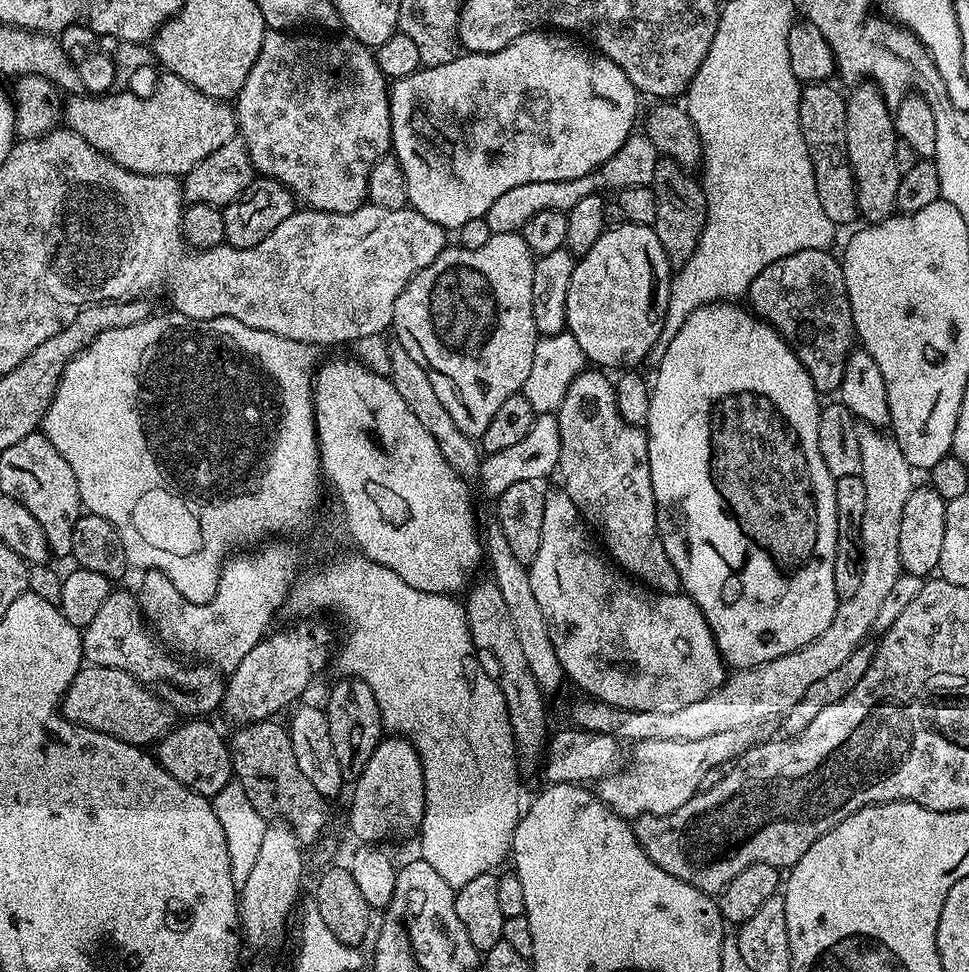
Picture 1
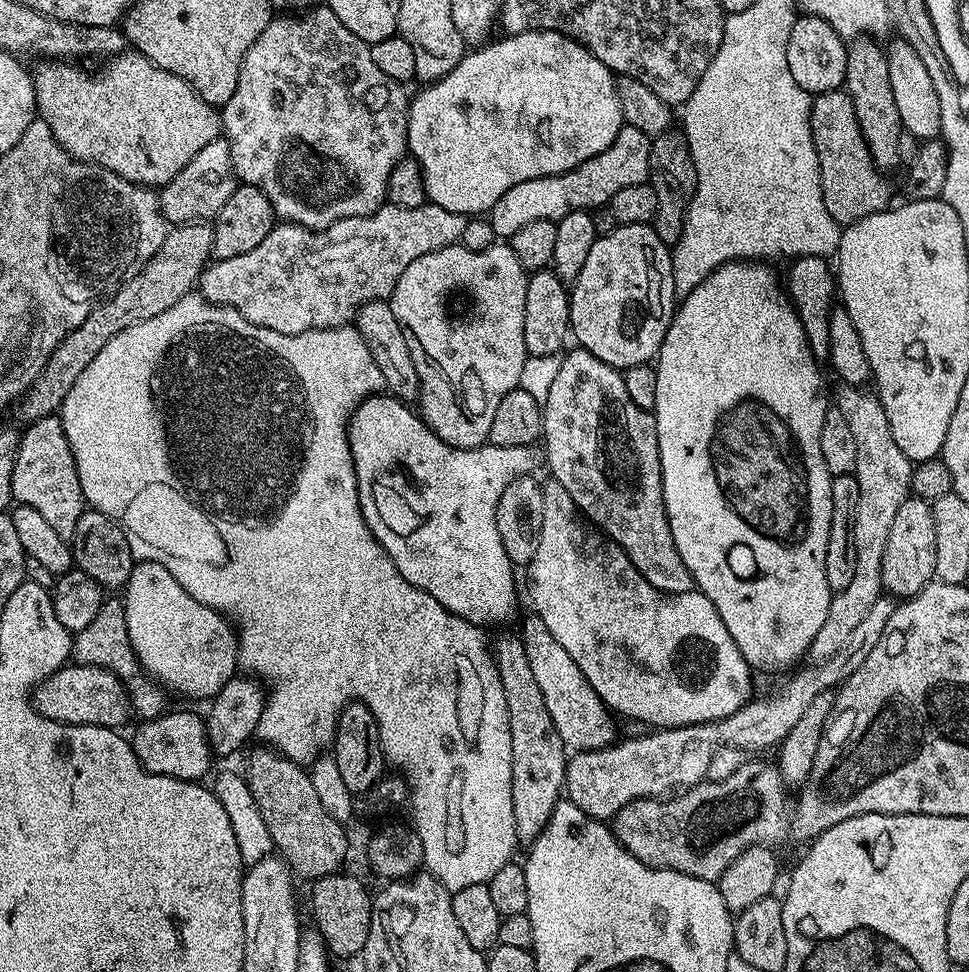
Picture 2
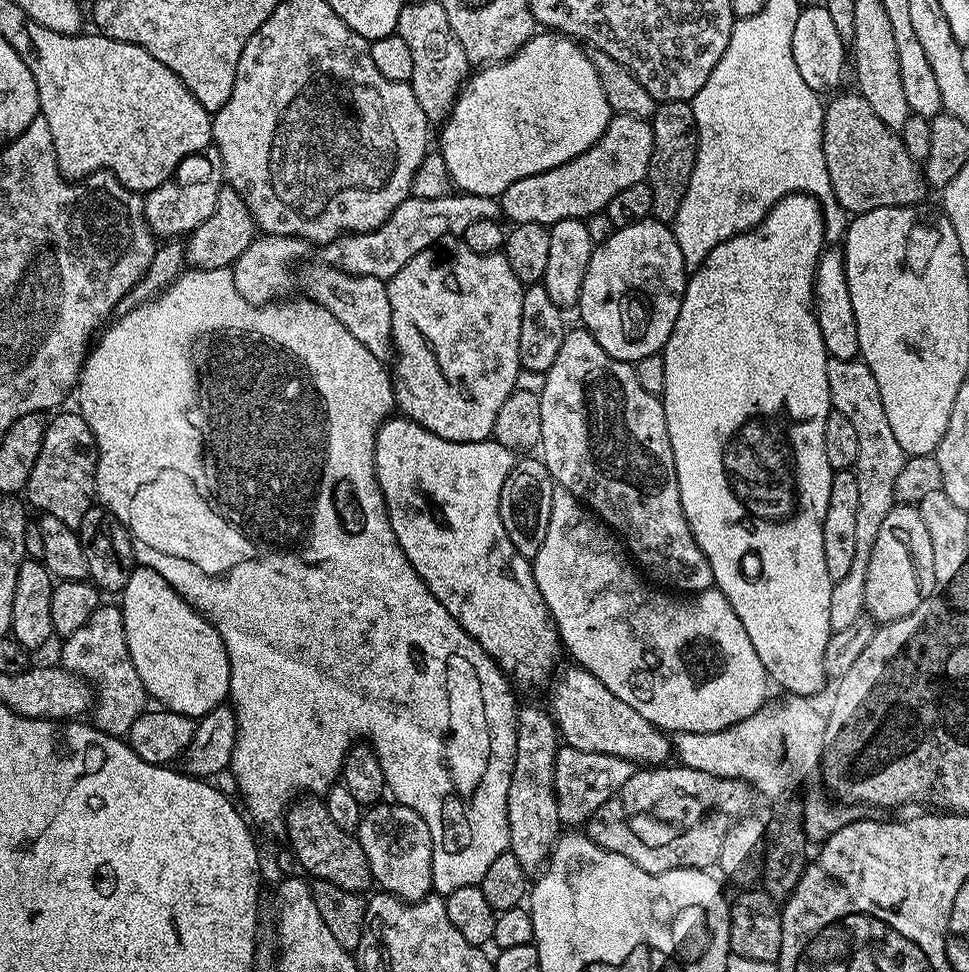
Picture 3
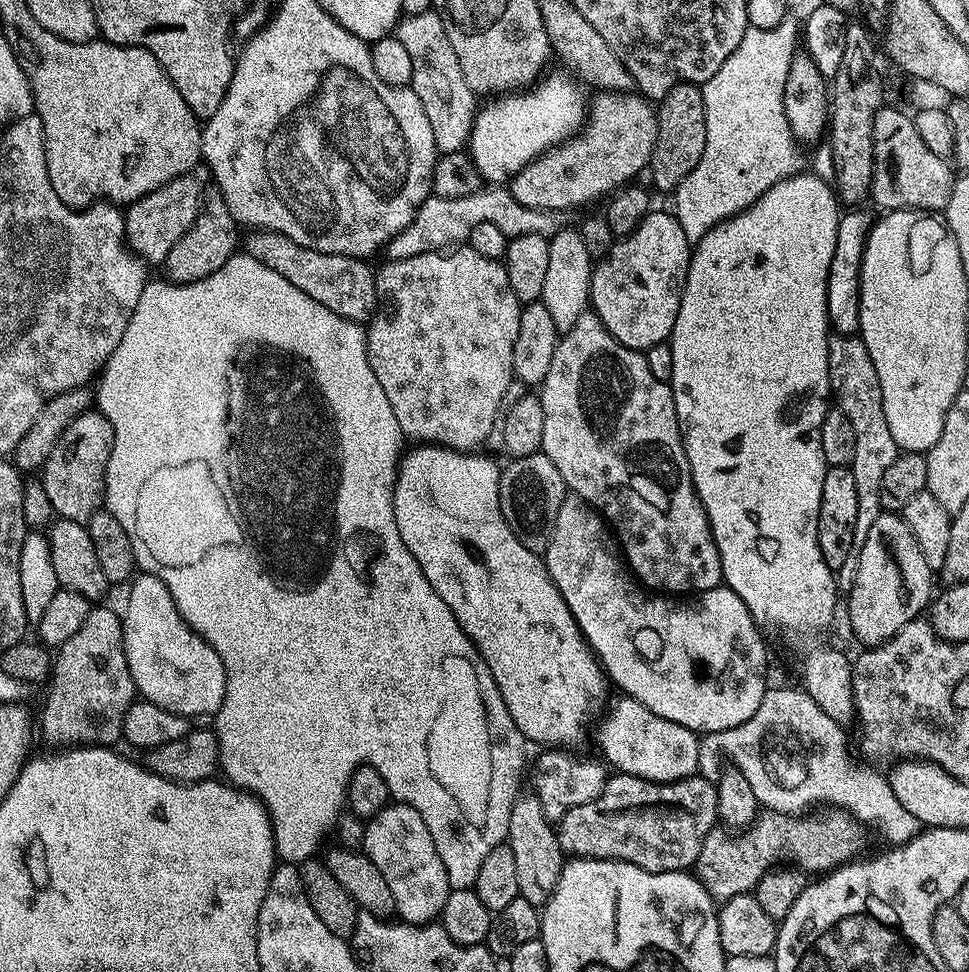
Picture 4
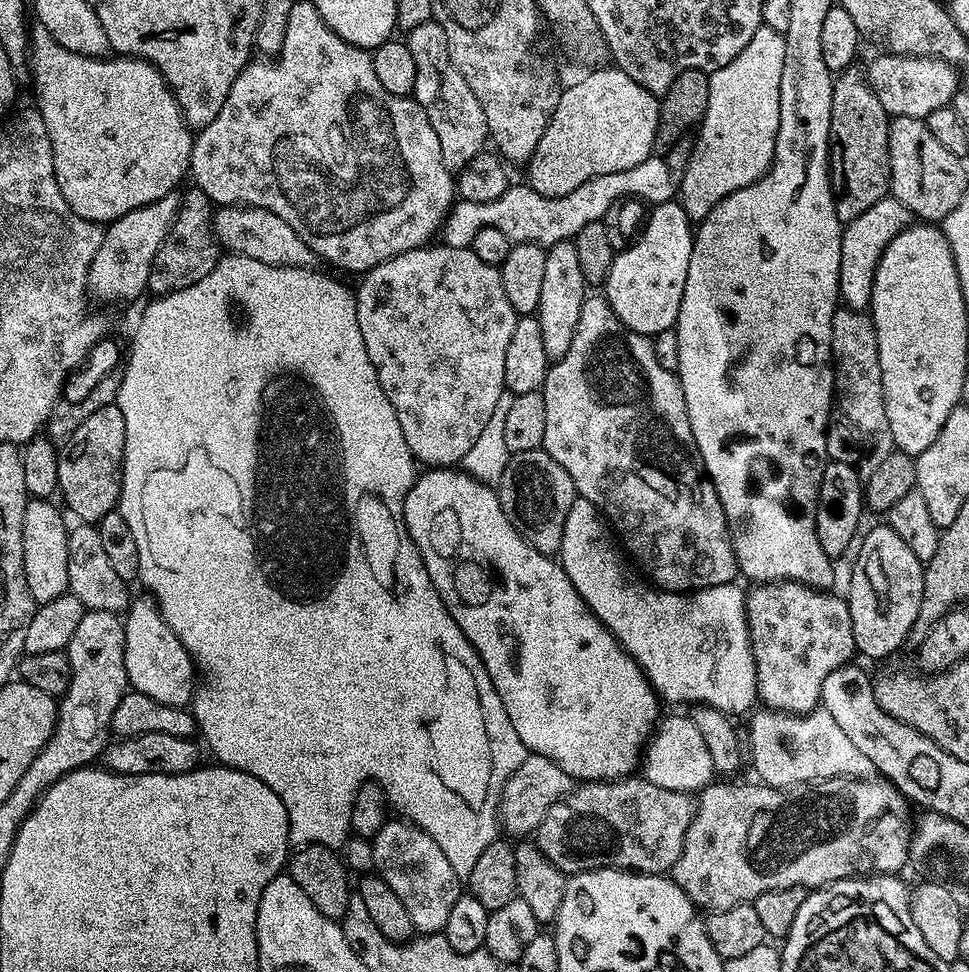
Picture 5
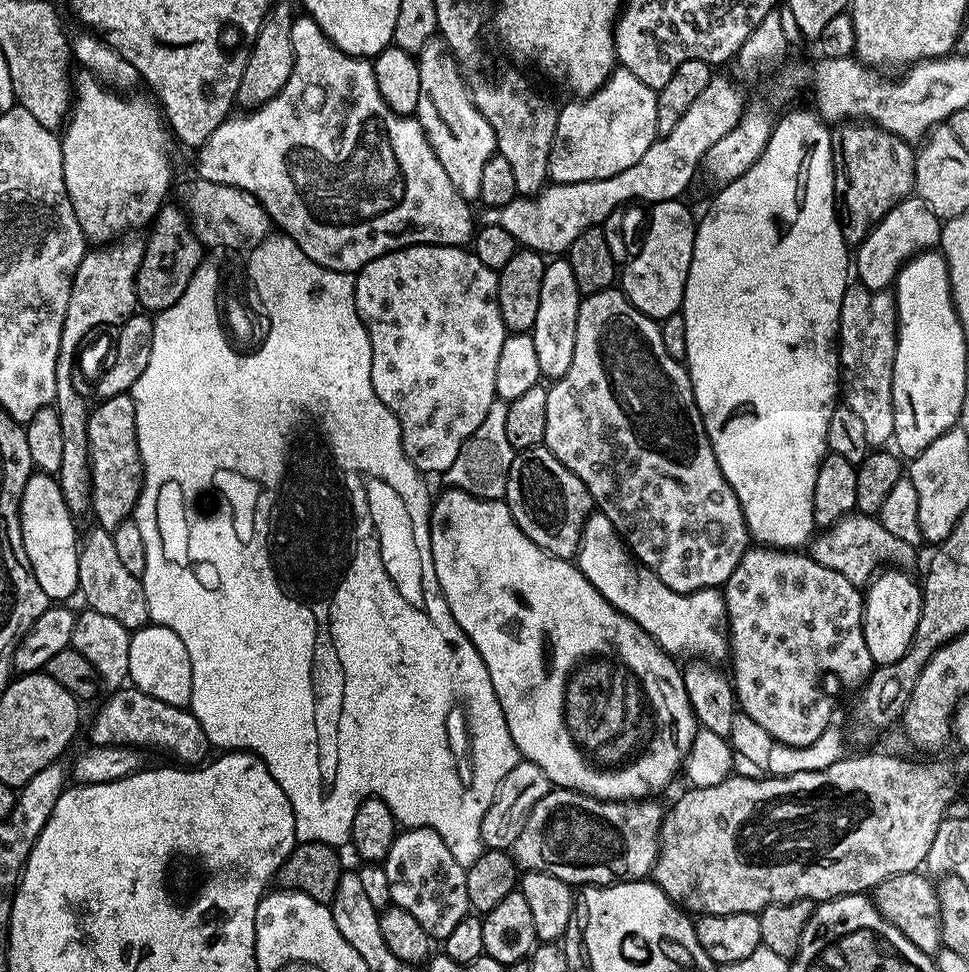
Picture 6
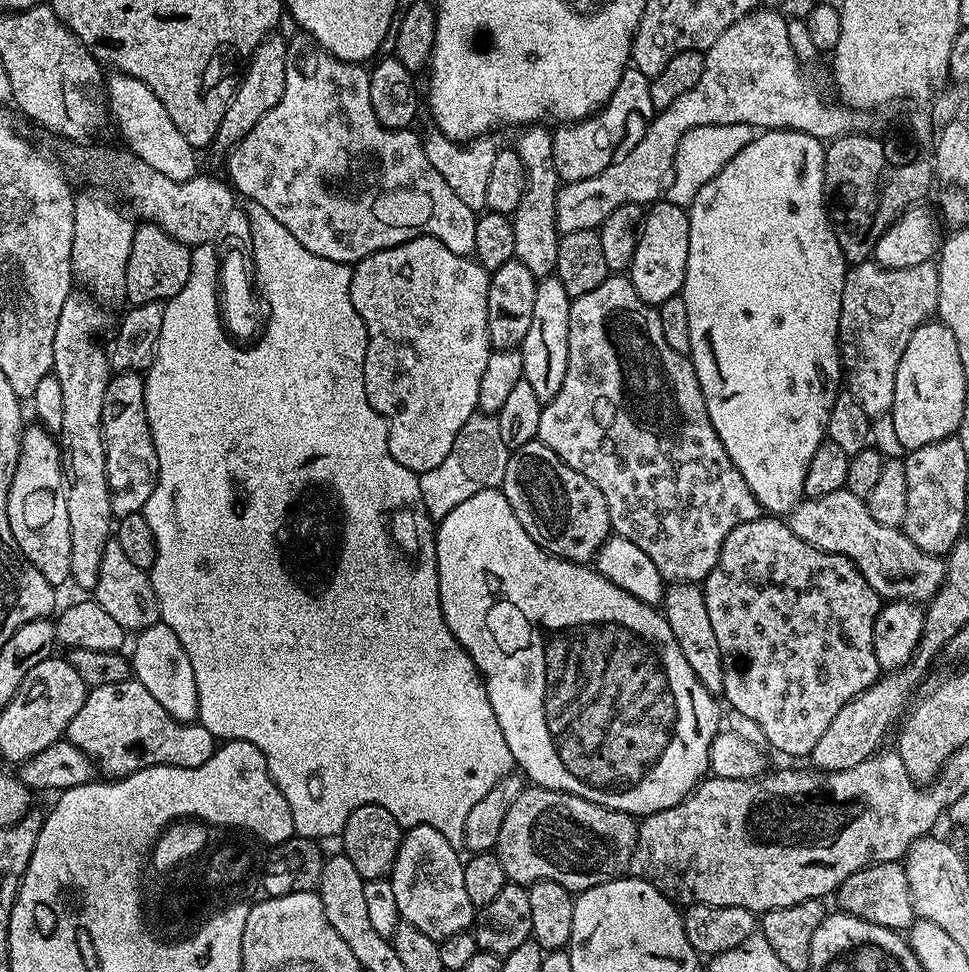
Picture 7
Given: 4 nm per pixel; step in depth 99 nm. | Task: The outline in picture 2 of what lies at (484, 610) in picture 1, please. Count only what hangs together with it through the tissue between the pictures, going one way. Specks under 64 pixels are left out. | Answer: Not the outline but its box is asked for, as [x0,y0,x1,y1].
[494,635,568,846]

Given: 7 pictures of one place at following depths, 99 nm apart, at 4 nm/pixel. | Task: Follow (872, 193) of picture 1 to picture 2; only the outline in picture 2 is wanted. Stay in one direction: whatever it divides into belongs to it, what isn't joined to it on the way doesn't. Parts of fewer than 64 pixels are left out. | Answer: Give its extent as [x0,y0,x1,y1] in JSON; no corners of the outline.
[844,38,902,170]

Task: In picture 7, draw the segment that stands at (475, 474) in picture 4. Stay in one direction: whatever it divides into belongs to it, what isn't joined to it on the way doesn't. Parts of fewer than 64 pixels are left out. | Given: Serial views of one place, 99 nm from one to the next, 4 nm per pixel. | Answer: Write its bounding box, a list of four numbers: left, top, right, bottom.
[435,489,722,818]

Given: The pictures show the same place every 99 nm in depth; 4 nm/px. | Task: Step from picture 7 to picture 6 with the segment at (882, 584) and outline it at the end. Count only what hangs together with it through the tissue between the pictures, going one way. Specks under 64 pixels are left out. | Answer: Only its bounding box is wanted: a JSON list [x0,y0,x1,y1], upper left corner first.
[810,514,916,586]

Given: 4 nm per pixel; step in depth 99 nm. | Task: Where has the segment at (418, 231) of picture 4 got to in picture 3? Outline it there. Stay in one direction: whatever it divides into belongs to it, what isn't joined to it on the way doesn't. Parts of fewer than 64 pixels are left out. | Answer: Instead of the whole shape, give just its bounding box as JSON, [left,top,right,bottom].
[323,194,501,281]

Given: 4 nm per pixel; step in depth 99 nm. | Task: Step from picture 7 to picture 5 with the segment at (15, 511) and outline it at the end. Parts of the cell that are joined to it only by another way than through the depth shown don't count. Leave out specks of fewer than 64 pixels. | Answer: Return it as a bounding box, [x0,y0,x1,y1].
[22,499,70,605]

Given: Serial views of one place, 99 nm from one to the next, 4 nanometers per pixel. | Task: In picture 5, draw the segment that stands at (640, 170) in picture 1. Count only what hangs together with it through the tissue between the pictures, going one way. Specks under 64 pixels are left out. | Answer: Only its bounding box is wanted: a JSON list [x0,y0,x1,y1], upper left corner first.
[526,66,660,196]

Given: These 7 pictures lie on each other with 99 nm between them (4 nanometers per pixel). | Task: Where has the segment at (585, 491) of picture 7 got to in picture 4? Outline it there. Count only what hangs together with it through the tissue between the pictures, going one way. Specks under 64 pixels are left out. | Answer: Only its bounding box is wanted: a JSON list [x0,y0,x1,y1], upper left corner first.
[500,451,566,554]

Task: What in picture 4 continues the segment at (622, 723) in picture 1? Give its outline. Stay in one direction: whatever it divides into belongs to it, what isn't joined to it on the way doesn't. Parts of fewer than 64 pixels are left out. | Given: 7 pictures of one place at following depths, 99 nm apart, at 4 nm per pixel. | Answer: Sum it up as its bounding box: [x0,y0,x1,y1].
[828,334,898,594]

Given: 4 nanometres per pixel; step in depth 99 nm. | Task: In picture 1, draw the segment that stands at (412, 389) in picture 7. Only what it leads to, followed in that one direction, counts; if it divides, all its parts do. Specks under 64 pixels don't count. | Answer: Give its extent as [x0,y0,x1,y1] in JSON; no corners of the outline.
[391,232,538,438]

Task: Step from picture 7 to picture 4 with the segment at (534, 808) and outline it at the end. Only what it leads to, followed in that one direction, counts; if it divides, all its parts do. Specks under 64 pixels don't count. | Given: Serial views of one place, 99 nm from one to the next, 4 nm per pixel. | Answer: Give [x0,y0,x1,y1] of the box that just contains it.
[556,774,717,872]

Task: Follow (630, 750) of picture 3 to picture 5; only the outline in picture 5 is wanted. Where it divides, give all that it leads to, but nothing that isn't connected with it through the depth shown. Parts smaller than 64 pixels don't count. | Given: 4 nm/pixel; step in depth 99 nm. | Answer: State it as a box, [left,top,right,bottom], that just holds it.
[642,715,716,794]

